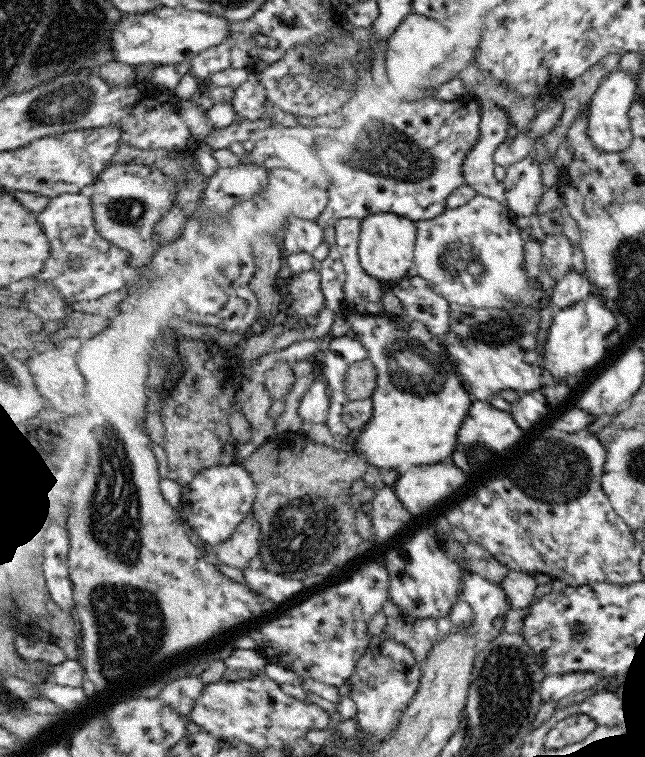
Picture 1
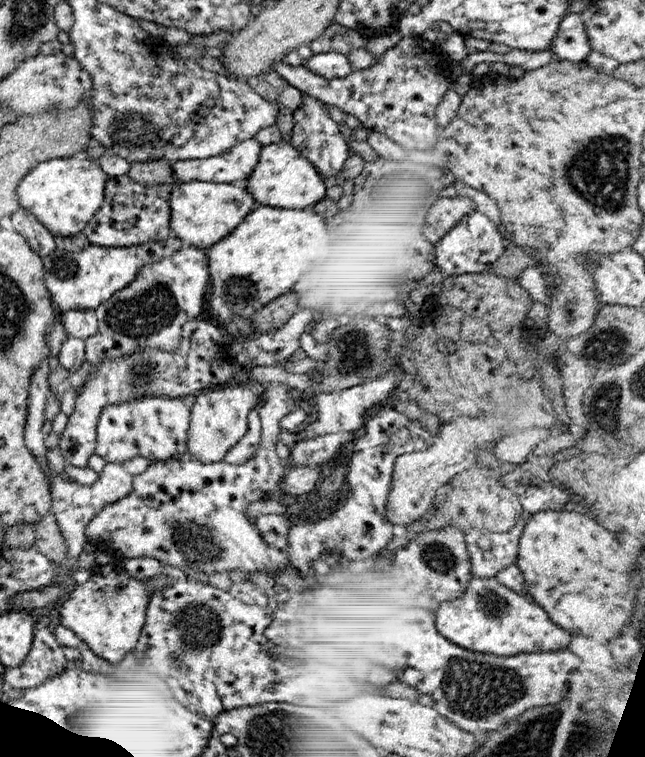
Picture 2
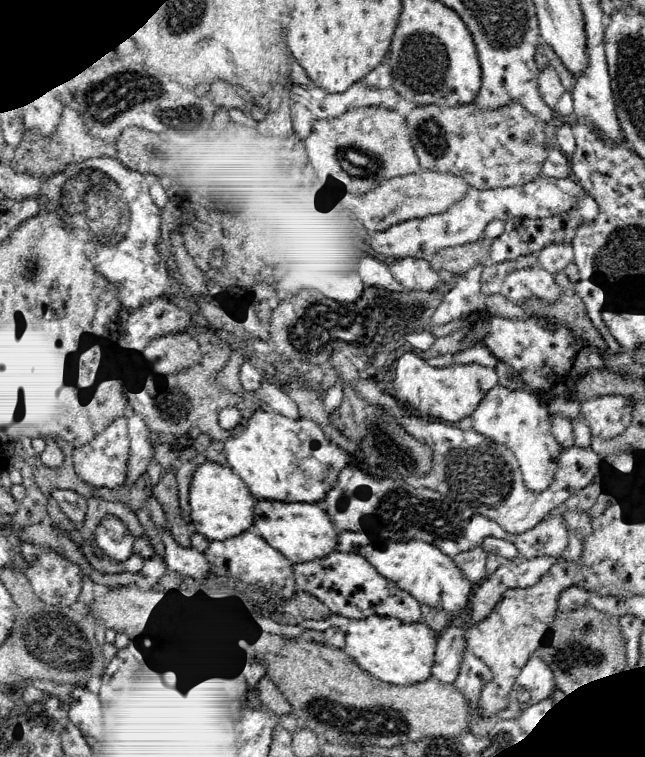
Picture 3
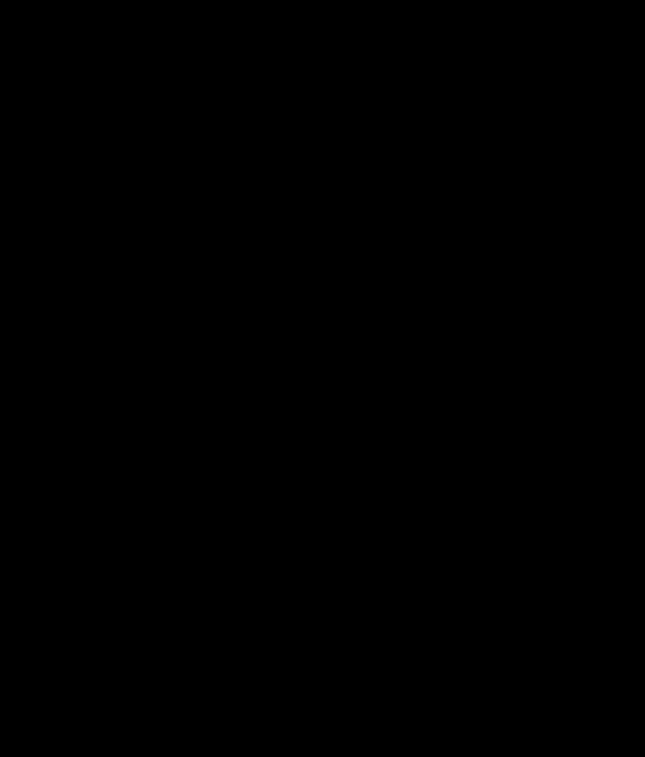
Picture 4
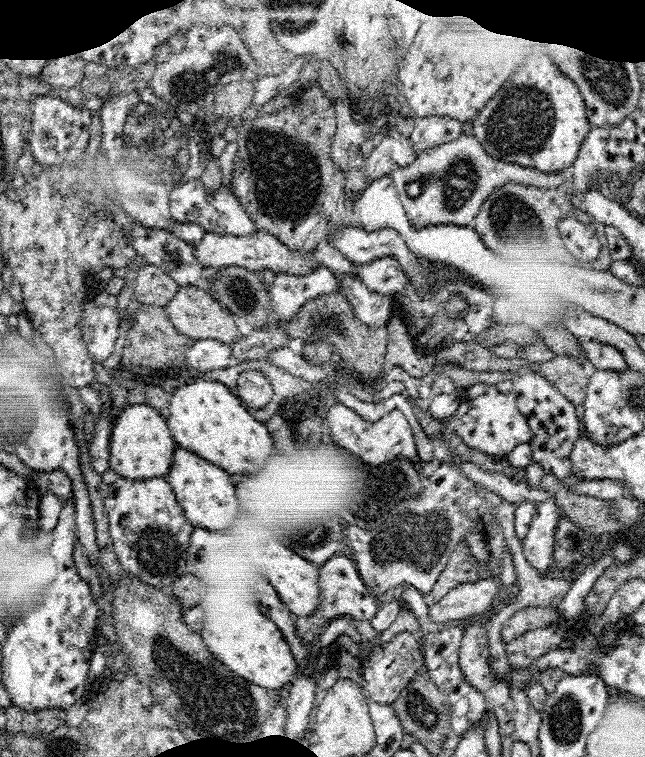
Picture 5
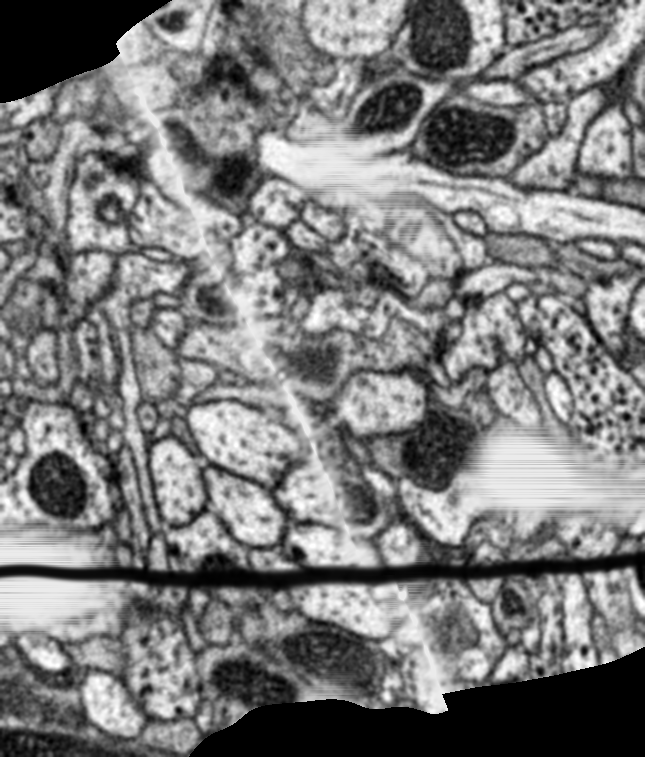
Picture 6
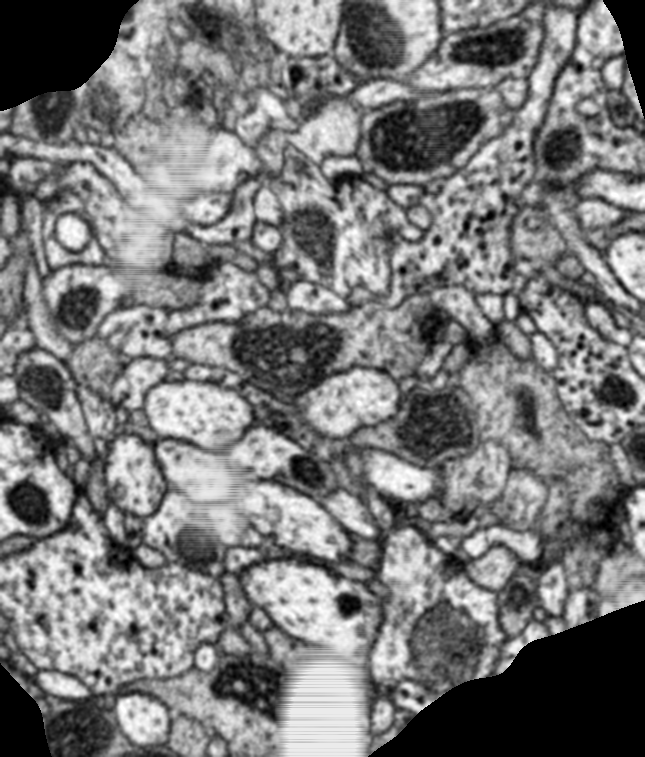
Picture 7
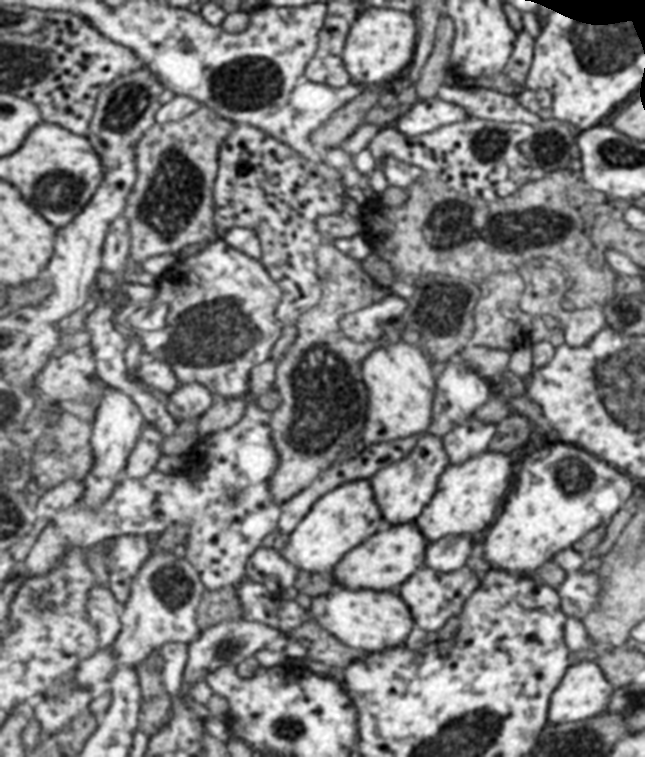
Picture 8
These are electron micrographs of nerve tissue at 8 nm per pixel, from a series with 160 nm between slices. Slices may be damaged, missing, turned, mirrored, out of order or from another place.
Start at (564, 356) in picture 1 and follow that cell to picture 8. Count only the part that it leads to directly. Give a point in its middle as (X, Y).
(470, 497)

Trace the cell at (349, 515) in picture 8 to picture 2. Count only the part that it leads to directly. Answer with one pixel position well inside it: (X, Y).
(264, 255)

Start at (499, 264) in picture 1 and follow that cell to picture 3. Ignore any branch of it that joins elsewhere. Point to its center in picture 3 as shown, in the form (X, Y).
(518, 420)

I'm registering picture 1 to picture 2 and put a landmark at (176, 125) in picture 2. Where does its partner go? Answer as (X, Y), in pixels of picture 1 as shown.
(515, 485)

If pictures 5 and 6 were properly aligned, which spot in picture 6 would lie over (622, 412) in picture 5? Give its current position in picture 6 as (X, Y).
(610, 290)

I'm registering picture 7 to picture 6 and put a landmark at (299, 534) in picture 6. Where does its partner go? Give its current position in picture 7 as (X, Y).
(266, 494)

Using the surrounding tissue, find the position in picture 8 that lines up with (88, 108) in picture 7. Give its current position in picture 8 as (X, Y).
(8, 486)

